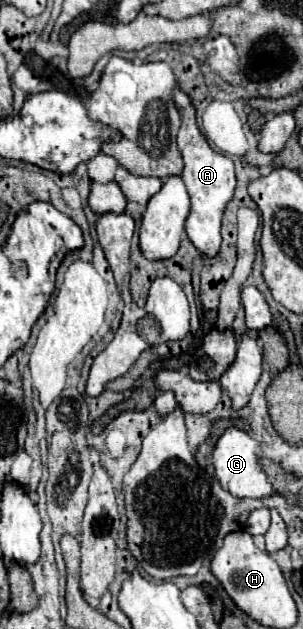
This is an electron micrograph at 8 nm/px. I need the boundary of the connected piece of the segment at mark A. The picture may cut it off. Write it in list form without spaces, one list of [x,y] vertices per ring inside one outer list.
[[[179,88],[175,92],[175,108],[179,110],[179,114],[183,118],[181,130],[177,136],[177,146],[179,146],[183,160],[185,160],[185,168],[181,172],[181,178],[189,190],[189,198],[191,198],[191,212],[185,220],[185,232],[189,236],[189,240],[193,242],[193,246],[201,254],[215,256],[219,252],[219,244],[221,244],[221,216],[223,216],[225,204],[233,198],[235,166],[227,156],[215,152],[207,144],[205,136],[197,128],[195,108],[193,108],[189,96],[185,92],[181,92]]]

